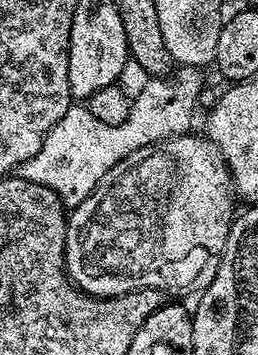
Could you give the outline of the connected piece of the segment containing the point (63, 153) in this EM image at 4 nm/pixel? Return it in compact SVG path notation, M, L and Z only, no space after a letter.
M180 66L166 78L149 78L139 96L132 99L127 120L114 126L95 120L88 105L70 104L51 132L47 132L43 148L39 148L31 160L16 168L16 177L51 188L66 208L83 204L99 180L103 180L103 176L107 176L119 160L131 156L131 152L141 147L177 138L192 129L203 78L202 69L196 66Z

